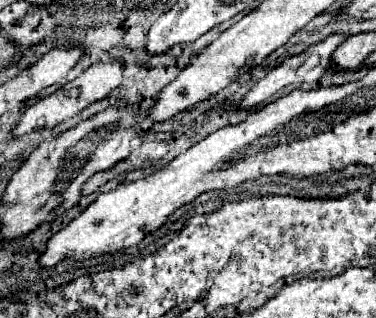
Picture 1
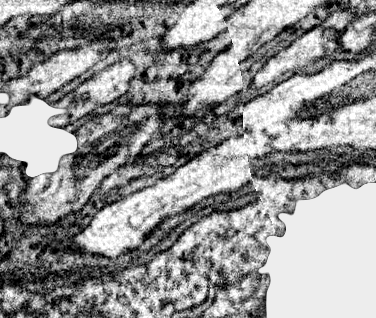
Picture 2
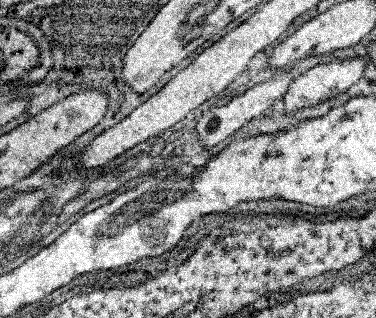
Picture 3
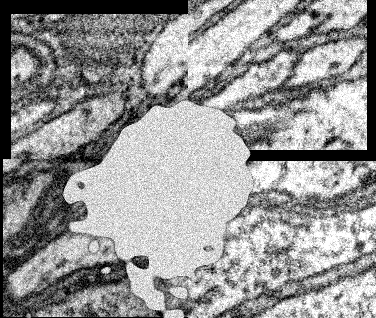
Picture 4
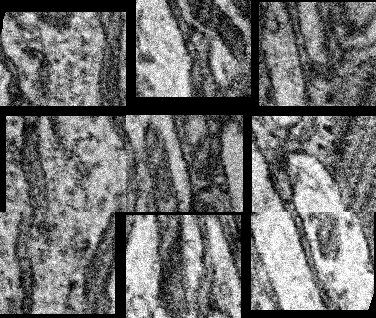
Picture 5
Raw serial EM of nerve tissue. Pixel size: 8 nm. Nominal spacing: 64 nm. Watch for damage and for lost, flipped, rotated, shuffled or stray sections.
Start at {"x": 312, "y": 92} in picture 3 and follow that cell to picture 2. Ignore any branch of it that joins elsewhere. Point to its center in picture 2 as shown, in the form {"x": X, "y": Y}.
{"x": 362, "y": 33}

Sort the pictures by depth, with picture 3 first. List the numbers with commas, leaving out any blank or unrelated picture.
3, 4, 5, 1, 2

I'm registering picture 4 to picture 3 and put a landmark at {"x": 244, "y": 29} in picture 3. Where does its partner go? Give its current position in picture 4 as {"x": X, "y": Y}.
{"x": 234, "y": 19}

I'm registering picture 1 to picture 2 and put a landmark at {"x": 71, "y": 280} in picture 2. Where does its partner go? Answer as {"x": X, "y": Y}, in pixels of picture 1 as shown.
{"x": 67, "y": 269}

